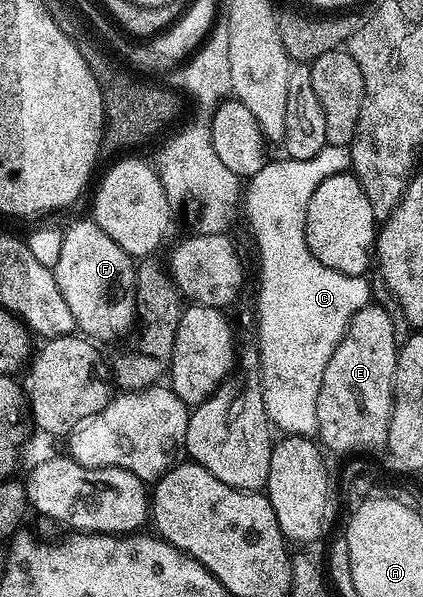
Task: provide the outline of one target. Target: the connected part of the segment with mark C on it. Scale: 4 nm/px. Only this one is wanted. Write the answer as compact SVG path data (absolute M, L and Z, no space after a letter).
M324 146L318 156L310 160L288 158L284 162L267 161L253 178L247 179L242 194L242 210L256 225L256 238L260 241L260 292L257 294L256 312L259 315L256 330L260 336L260 387L264 389L264 403L269 423L285 435L315 435L318 431L318 392L322 392L322 376L326 366L348 331L352 317L373 301L372 286L367 277L359 274L334 272L310 252L306 244L306 208L314 188L335 174L352 169L352 152L346 146Z

